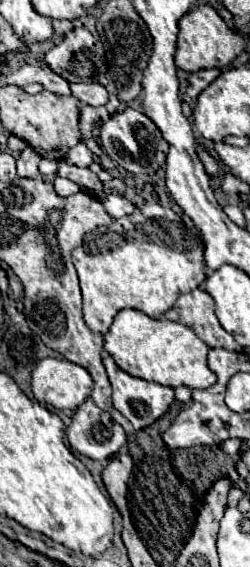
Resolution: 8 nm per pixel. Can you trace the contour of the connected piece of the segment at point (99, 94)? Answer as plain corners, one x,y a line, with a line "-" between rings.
93,82
93,84
69,84
71,86
71,92
77,100
81,100
83,104
89,104
89,106
105,106
107,100
109,100
109,94
107,90

